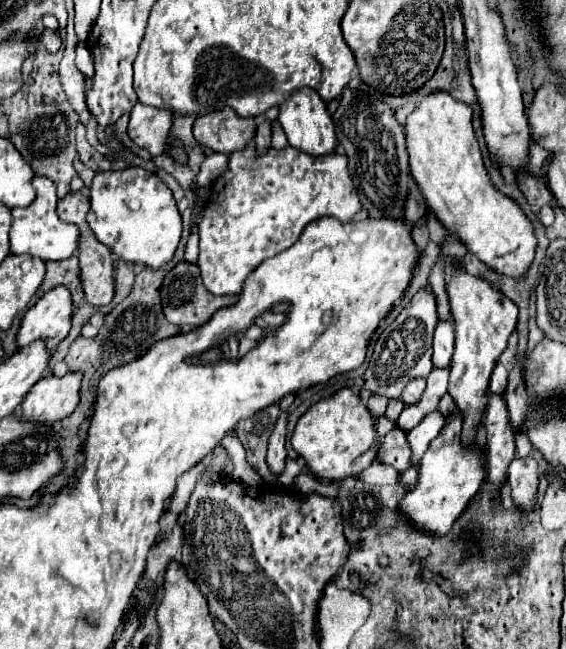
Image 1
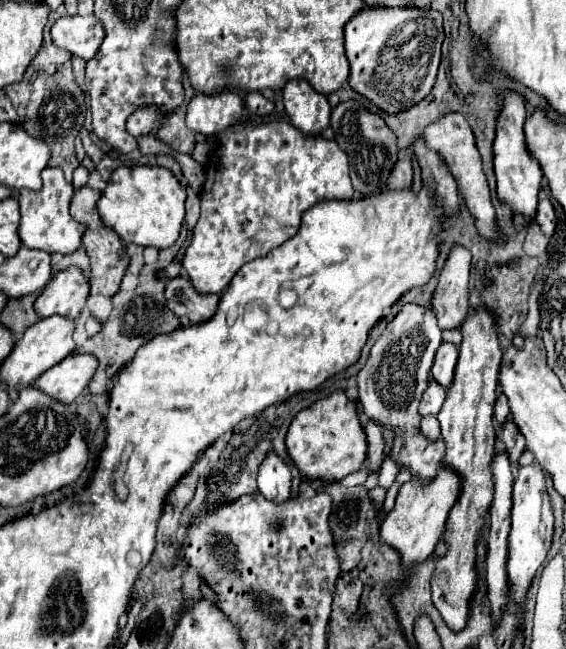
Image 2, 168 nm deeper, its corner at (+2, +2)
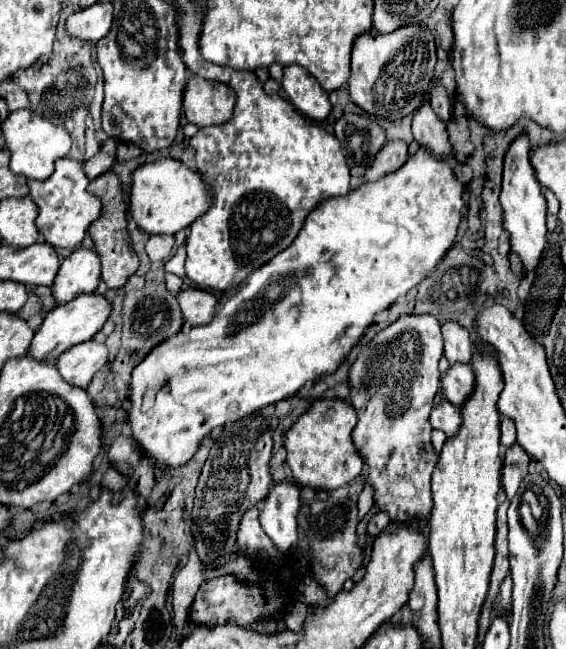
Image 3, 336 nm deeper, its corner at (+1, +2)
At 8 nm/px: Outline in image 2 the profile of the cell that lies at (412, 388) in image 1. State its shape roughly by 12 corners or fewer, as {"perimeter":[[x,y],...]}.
{"perimeter":[[434,379],[422,393],[418,413],[438,413],[446,389]]}

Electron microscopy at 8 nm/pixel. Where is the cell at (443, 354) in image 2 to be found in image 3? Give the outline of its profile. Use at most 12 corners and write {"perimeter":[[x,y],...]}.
{"perimeter":[[451,365],[443,375],[445,397],[465,405],[475,389],[471,365]]}

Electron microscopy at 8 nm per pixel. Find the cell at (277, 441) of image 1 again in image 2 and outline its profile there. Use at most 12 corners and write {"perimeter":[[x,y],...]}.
{"perimeter":[[270,451],[258,491],[274,503],[290,497],[290,469]]}

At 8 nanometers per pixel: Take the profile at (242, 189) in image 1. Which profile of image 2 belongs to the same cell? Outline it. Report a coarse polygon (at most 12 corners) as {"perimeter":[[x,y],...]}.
{"perimeter":[[222,133],[184,253],[198,293],[354,195],[336,141]]}

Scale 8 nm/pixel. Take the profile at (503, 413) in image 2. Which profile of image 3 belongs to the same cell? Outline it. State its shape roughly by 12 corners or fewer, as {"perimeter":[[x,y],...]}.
{"perimeter":[[501,417],[501,445],[515,445],[515,423]]}

